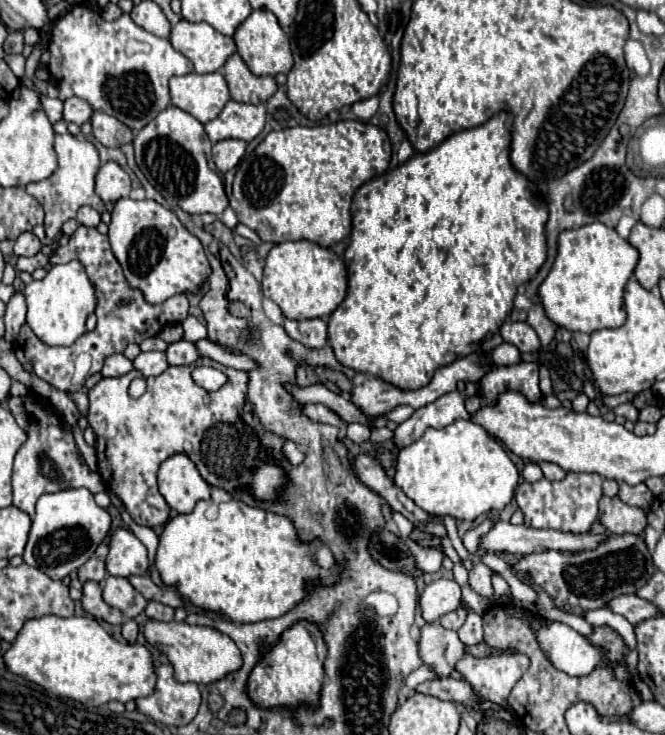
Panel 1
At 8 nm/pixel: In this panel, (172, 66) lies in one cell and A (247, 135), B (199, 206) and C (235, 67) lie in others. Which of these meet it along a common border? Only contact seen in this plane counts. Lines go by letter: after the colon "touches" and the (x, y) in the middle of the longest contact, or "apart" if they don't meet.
A: apart
B: touches (153, 118)
C: apart

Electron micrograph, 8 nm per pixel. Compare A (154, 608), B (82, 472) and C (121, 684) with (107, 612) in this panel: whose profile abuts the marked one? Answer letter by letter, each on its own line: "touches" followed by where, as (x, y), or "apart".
A: apart
B: apart
C: touches (92, 616)

